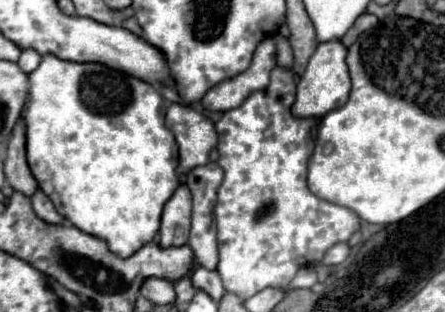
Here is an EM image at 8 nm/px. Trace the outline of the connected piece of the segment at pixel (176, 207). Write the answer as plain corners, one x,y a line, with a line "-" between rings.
181,184
173,198
165,204
161,216
161,230
159,230
159,246
161,248
179,248
187,244
191,226
191,192
185,184

